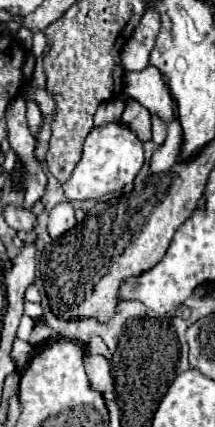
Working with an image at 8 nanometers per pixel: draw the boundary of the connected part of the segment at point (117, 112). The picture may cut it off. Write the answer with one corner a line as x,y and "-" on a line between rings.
118,97
116,101
108,101
108,103
102,103
94,115
94,125
104,125
104,123
112,123
112,119
120,119
122,113
124,113
124,107
126,107
126,101
124,97

